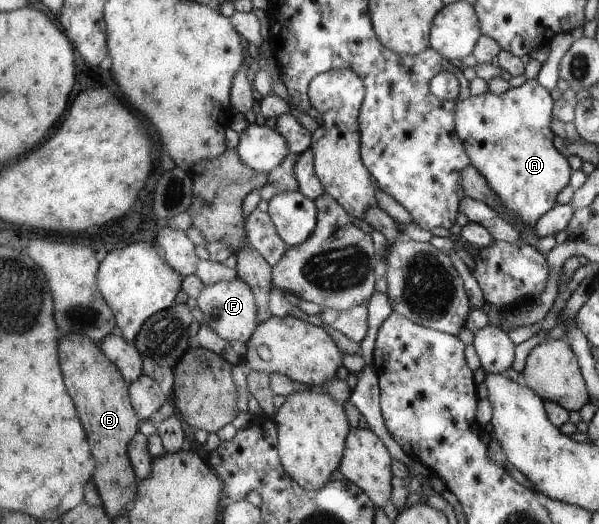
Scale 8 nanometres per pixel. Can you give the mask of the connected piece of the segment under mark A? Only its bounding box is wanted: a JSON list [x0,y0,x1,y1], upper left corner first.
[457,79,571,226]

